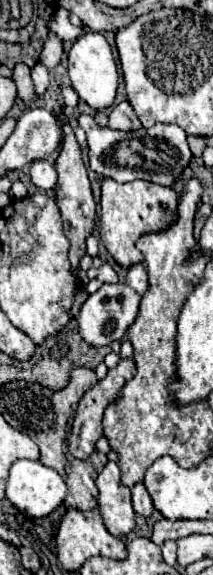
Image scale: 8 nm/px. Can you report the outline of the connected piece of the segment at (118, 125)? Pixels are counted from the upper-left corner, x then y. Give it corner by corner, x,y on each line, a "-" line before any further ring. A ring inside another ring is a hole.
126,100
116,104
110,110
110,114
108,114
108,128
112,128
112,130
124,130
124,132
128,132
128,130
136,130
140,126
142,124
140,124
136,112
132,110
130,102
126,102

